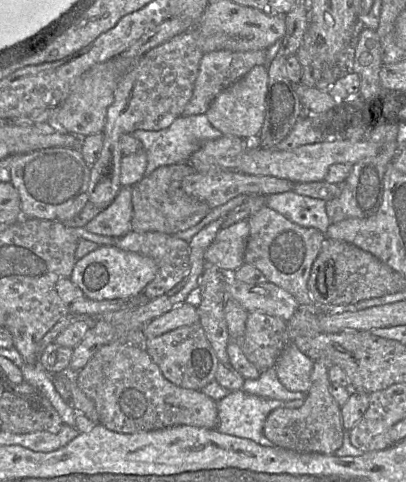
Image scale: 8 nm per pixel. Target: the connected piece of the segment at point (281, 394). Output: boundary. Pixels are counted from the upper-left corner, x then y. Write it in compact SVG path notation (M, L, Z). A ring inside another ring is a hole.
M275 368L260 370L257 379L245 379L243 390L248 394L282 401L304 400L307 393L290 391L279 381Z

